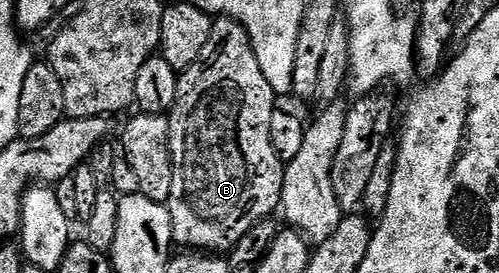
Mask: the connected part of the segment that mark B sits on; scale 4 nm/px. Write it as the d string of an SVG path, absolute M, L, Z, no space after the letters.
M215 19L202 55L203 59L179 75L176 102L168 113L174 163L168 207L175 245L183 244L186 250L229 250L256 222L273 217L282 203L284 165L276 150L272 150L270 133L276 97L272 86L268 86L268 78L264 78L264 70L260 70L260 62L256 62L256 50L252 50L248 30L240 22Z

